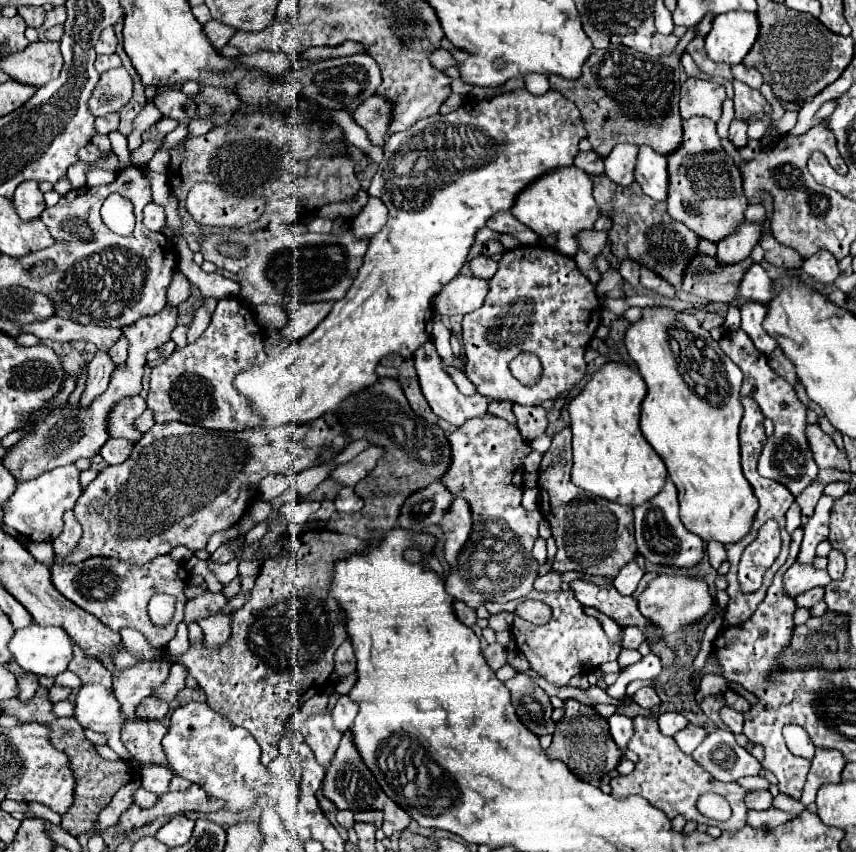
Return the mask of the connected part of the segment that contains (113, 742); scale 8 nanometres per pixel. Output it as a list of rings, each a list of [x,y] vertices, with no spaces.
[[[85,684],[77,694],[75,718],[83,728],[103,734],[109,748],[128,761],[132,768],[138,766],[121,742],[121,730],[127,722],[127,716],[121,712],[121,704],[109,688],[101,684]]]

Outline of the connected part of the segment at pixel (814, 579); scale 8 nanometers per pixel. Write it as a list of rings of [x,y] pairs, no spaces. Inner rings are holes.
[[[795,562],[783,576],[783,582],[785,582],[785,588],[787,588],[787,594],[791,598],[795,598],[797,594],[805,592],[805,590],[811,590],[815,586],[827,586],[831,582],[827,570],[819,570],[811,564],[799,564]]]

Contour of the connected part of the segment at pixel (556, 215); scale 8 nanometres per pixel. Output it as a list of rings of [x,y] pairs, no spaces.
[[[571,168],[571,172],[555,172],[555,176],[543,176],[535,188],[527,188],[527,192],[519,198],[519,204],[511,208],[511,214],[541,238],[555,234],[563,240],[563,244],[557,244],[559,254],[573,258],[579,250],[579,232],[593,230],[595,220],[601,216],[591,190],[593,182],[583,170]]]

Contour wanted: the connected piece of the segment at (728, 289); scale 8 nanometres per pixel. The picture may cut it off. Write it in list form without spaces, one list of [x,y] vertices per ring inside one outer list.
[[[699,252],[699,256],[695,256],[695,260],[691,262],[691,268],[687,268],[687,276],[683,278],[683,290],[707,302],[733,304],[739,298],[739,282],[743,280],[743,274],[751,264],[753,260],[747,258],[739,264],[723,268],[717,264],[715,258],[709,258]]]

